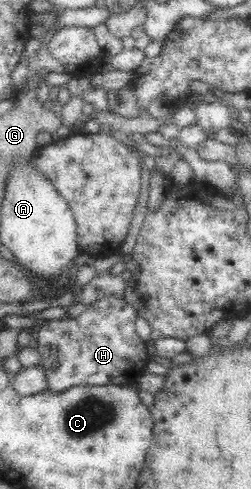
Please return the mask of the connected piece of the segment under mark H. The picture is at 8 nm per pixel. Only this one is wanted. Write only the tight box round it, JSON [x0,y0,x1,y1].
[38,296,150,391]

